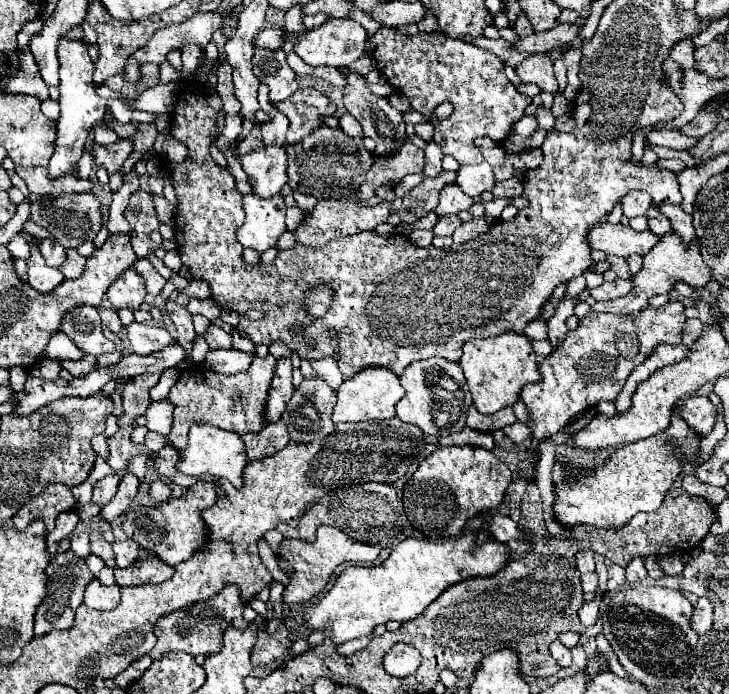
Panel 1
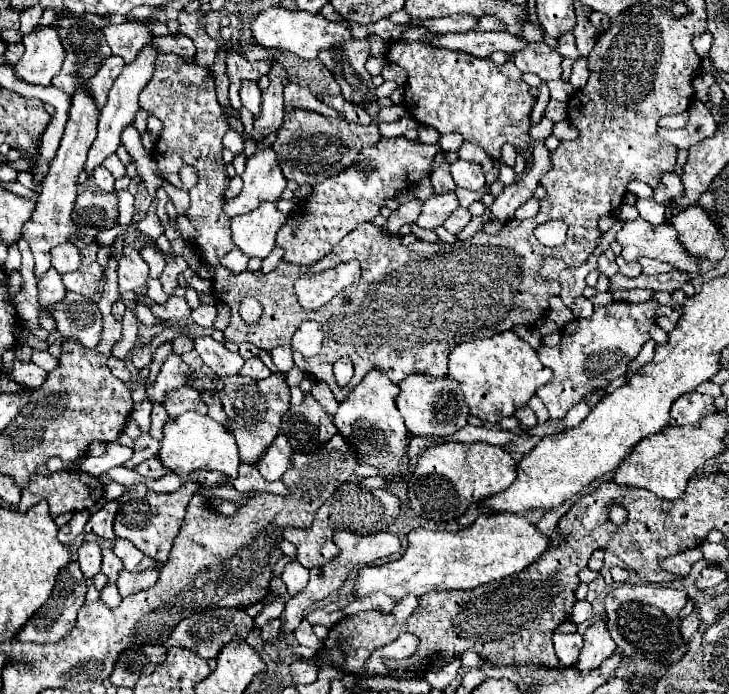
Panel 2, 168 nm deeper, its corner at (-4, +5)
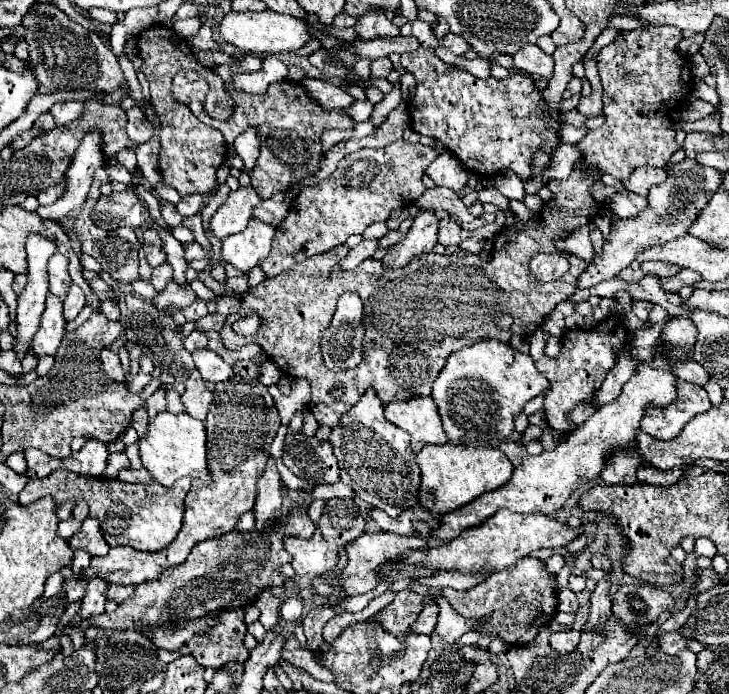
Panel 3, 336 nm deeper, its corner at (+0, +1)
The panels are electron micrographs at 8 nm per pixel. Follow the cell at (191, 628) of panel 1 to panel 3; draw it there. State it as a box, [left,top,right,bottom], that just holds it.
[188,610,250,668]

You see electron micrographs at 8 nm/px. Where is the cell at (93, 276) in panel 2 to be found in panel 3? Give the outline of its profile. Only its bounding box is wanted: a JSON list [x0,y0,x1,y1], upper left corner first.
[64,284,84,322]

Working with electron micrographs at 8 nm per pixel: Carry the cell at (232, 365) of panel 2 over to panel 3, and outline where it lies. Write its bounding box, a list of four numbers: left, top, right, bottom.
[192,350,234,382]

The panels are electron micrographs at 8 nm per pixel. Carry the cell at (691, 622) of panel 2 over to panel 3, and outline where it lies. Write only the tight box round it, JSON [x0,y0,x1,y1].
[658,632,686,654]

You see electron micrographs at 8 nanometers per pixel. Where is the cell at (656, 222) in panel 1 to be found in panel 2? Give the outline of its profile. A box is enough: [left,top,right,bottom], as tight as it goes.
[636,198,666,226]

